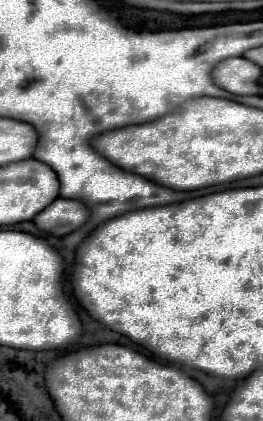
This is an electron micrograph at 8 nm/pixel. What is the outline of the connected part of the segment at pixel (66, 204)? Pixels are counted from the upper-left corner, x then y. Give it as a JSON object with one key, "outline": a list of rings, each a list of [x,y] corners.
{"outline":[[[59,197],[45,211],[41,211],[41,215],[33,219],[33,223],[43,231],[49,231],[57,237],[65,237],[71,231],[79,229],[87,219],[89,219],[89,209],[83,201]]]}

